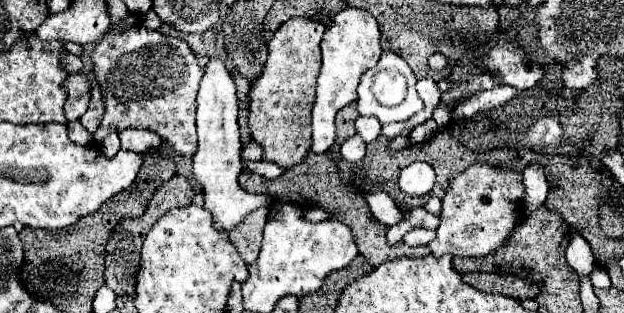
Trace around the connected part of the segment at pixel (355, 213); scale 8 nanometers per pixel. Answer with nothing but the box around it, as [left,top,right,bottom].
[239,152,430,268]

